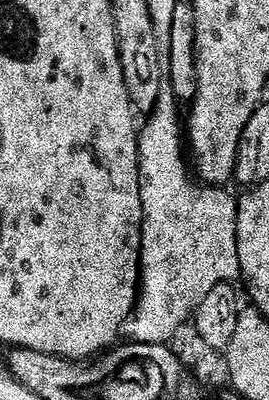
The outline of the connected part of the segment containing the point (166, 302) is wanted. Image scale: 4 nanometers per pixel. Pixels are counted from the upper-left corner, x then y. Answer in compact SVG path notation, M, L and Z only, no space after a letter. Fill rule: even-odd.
M163 92L157 97L155 108L148 111L149 118L140 127L137 135L137 155L138 155L138 174L141 177L141 279L139 285L139 297L136 307L131 315L131 321L128 323L128 333L133 333L131 336L133 342L146 342L147 344L166 345L170 343L179 329L188 325L188 322L196 315L197 306L203 300L203 296L207 292L211 292L211 288L222 284L233 284L240 279L241 265L239 264L239 248L237 240L237 204L238 199L232 198L228 194L228 189L218 188L215 186L206 186L204 184L196 184L193 186L194 179L191 177L190 171L187 169L187 160L183 155L183 140L179 138L179 134L183 132L183 128L177 124L177 106L179 106L178 99L174 98L172 93Z

